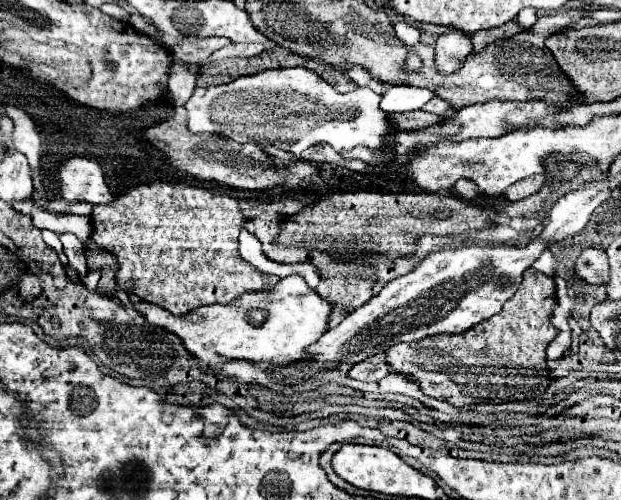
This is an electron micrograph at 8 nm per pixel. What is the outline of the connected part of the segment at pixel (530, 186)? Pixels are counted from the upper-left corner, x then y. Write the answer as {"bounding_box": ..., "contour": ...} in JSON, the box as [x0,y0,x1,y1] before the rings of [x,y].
{"bounding_box":[506,175,546,201],"contour":[[[534,175],[534,177],[522,179],[522,181],[518,181],[518,183],[514,183],[514,185],[510,185],[510,187],[506,189],[506,197],[508,197],[510,201],[526,199],[528,195],[536,193],[536,191],[544,185],[544,181],[546,181],[544,175]]]}

